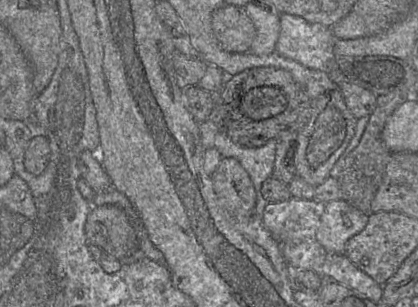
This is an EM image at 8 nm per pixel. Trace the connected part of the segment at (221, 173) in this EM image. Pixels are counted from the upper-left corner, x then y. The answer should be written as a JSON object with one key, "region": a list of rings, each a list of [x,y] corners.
{"region":[[[235,158],[221,159],[211,176],[213,189],[221,204],[236,218],[249,218],[256,206],[252,181]]]}

